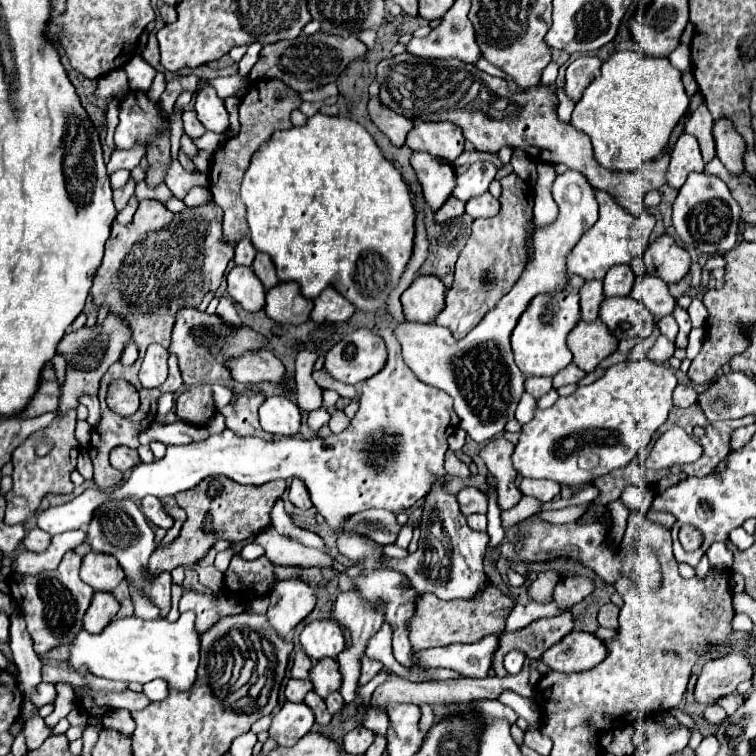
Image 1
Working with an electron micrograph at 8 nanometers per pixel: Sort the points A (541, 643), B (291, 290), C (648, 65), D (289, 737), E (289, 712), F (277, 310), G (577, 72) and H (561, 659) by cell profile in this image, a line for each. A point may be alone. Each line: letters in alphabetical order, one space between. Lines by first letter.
A
B F
C
D E
G
H

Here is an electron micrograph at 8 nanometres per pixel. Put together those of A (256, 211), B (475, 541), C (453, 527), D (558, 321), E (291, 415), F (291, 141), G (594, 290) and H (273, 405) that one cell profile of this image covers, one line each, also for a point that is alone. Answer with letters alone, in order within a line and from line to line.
A F
B C
D
E H
G

